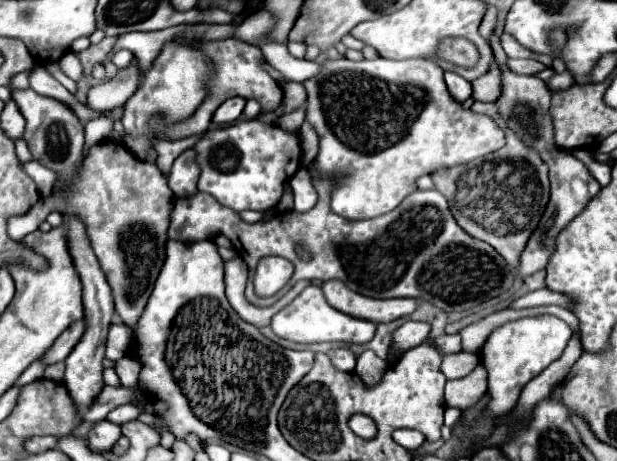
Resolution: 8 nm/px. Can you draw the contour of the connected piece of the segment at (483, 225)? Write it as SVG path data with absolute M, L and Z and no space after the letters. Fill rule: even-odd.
M474 102L474 112L488 114L490 118L498 120L498 126L506 132L508 144L482 158L474 160L470 164L454 166L454 168L440 168L432 172L432 180L436 184L436 190L440 190L448 204L454 220L458 220L458 226L470 236L476 236L476 240L482 240L510 264L518 266L520 252L524 250L530 234L536 230L538 220L548 204L550 198L550 180L548 180L548 168L544 160L538 156L534 148L528 148L502 120L496 104L486 102Z

